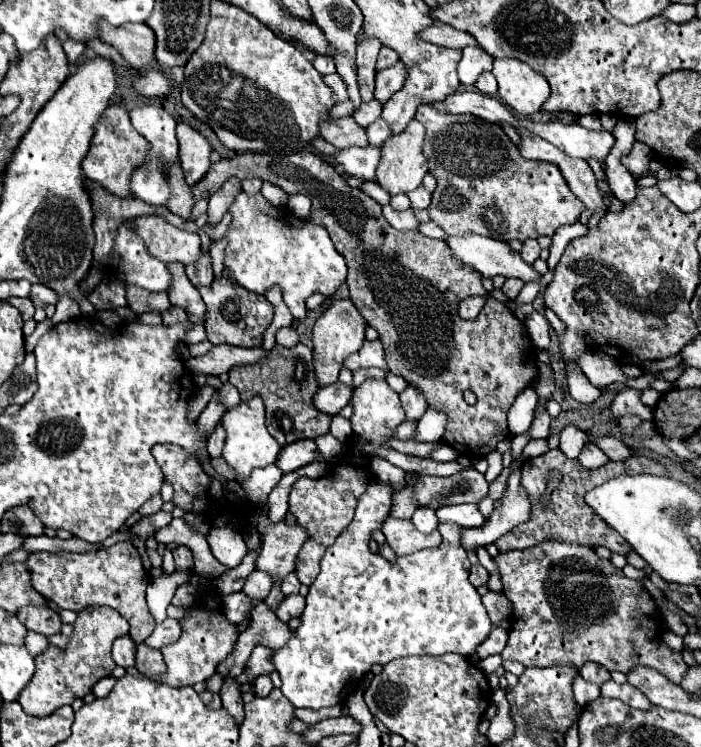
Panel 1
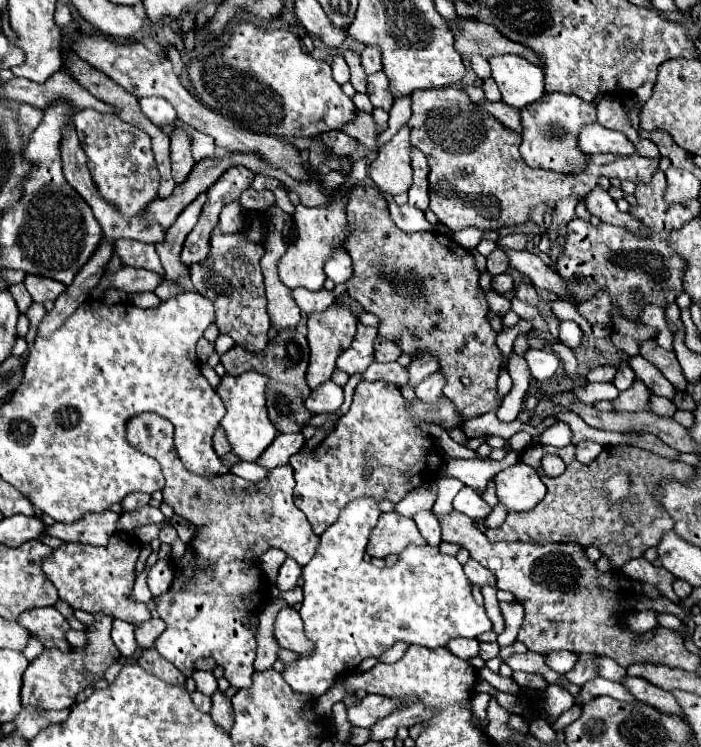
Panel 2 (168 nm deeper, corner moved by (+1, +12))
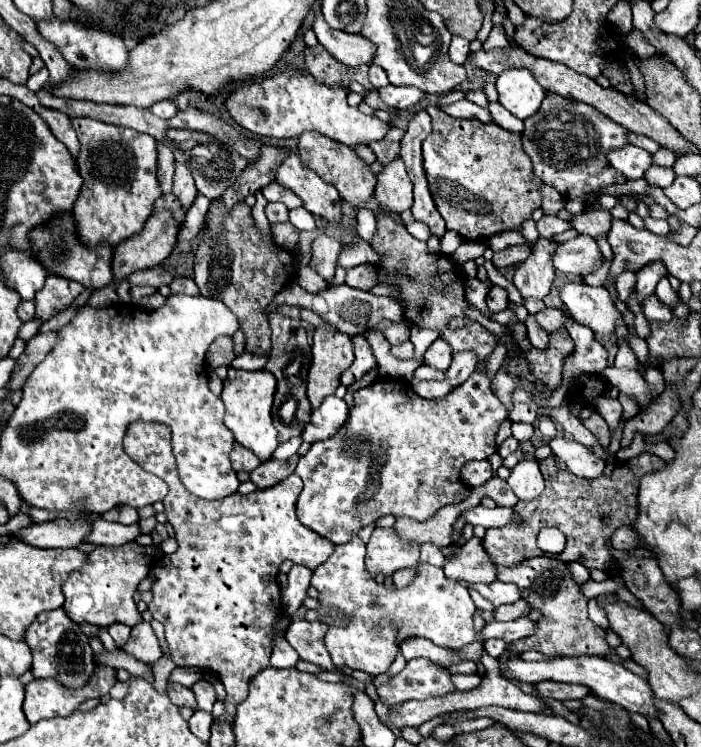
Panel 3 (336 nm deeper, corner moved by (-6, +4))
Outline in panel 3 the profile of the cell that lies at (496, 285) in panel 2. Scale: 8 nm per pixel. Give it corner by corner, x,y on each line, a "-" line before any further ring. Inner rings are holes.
492,286
490,292
488,292
486,302
488,302
488,308
492,312
502,312
504,308
508,308
508,292
500,286

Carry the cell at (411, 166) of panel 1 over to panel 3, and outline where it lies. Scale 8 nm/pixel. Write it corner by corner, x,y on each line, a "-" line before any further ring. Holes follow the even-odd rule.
398,156
378,174
376,200
390,212
404,212
412,206
412,180
404,168
404,160

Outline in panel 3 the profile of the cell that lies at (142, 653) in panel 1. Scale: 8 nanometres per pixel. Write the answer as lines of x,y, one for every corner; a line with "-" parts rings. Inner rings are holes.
168,682
166,694
168,694
168,698
172,700
172,704
176,704
176,706
190,706
192,710
198,710
198,706
196,706
196,696
194,696
194,692
192,692
190,688
180,686
180,684
176,684
176,682

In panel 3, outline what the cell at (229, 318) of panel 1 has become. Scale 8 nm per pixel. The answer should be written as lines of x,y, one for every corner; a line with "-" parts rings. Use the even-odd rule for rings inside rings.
214,200
210,204
206,230
202,232
200,240
202,242
194,252
194,282
200,288
200,294
224,302
238,316
240,330
246,336
246,352
256,356
270,354
272,330
266,308
270,306
272,298
290,282
290,252
276,246
270,236
258,232
250,208
244,202
236,204
234,210
228,212
222,200

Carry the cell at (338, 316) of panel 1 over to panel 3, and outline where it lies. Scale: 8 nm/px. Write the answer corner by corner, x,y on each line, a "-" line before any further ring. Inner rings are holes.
324,322
314,330
312,366
308,380
308,400
318,408
322,400
336,392
342,372
352,364
354,348
348,334
338,332
332,324

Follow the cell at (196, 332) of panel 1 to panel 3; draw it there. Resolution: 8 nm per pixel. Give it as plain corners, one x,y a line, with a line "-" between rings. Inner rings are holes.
220,336
216,338
208,352
206,352
206,362
210,368
218,368
218,366
230,366
230,362
234,360
234,352
232,352
232,338
230,336

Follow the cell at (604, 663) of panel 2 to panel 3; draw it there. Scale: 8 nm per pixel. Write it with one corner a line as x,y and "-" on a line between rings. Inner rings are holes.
574,656
574,658
554,658
544,662
524,662
524,660
508,660
506,670
512,678
522,682
542,682
542,680
554,680
554,682
570,682
570,684
584,684
588,686
596,696
606,698
610,702
622,704
630,712
640,712
642,716
656,714
654,698
650,684
642,680
640,676
626,670
620,662
614,662
610,658
598,658
598,656

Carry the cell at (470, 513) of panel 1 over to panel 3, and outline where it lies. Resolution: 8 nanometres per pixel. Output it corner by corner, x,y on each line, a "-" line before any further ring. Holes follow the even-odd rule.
476,506
470,510
462,512
462,518
466,524
472,526
484,526
484,528
502,528
510,522
516,522
514,510
512,508
486,508
486,506

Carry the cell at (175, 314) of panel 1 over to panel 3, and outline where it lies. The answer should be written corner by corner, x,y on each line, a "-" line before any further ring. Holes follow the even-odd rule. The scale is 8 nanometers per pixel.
174,278
170,284
170,290
172,294
198,294
194,280
188,280
188,278

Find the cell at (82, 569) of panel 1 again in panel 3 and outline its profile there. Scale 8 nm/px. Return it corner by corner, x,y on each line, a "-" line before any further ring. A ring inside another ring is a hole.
128,542
124,546
98,546
94,552
86,556
82,568
70,572
66,582
62,584
62,592
66,596
64,612
74,622
90,622
94,626
110,626
110,624
126,624
136,626
142,622
142,616
134,602
134,592
138,584
148,576
154,562
156,546
138,546
136,542

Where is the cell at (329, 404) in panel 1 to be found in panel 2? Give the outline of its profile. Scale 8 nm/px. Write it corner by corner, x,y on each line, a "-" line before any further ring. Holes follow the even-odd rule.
331,380
313,390
311,396
305,400
305,408
309,408
311,414
331,414
339,410
341,404
343,404
343,388

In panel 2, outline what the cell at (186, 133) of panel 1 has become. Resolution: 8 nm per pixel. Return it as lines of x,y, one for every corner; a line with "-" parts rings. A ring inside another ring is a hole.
175,130
175,134
171,136
171,166
173,166
175,184
185,182
195,166
189,152
189,138
183,130

